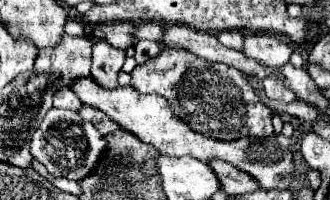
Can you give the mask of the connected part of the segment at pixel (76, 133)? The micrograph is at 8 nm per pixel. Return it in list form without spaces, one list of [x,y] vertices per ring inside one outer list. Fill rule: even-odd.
[[[50,109],[30,139],[30,151],[52,175],[80,181],[88,171],[92,171],[92,167],[96,167],[104,153],[104,137],[96,131],[96,127],[92,127],[92,123],[82,121],[74,111]]]

